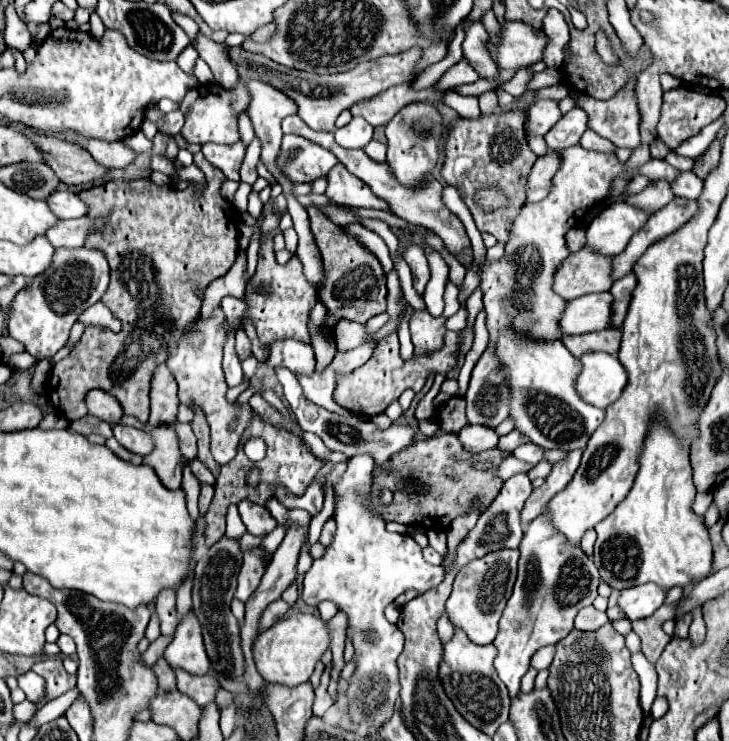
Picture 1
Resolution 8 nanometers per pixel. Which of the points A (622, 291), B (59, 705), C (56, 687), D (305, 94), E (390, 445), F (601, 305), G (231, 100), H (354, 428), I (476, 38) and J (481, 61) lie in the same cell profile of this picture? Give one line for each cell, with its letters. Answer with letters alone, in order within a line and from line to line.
A
B
C
D
E H
F
G
I J

